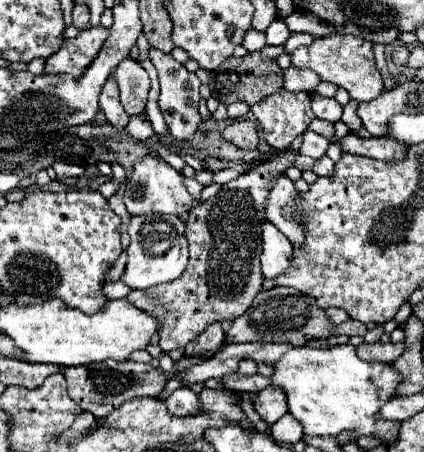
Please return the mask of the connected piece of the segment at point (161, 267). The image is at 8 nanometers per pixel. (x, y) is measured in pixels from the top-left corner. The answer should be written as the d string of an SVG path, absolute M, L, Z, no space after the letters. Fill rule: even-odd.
M132 217L128 263L120 277L130 289L148 289L160 283L176 281L188 263L188 243L184 237L184 221L180 217Z

